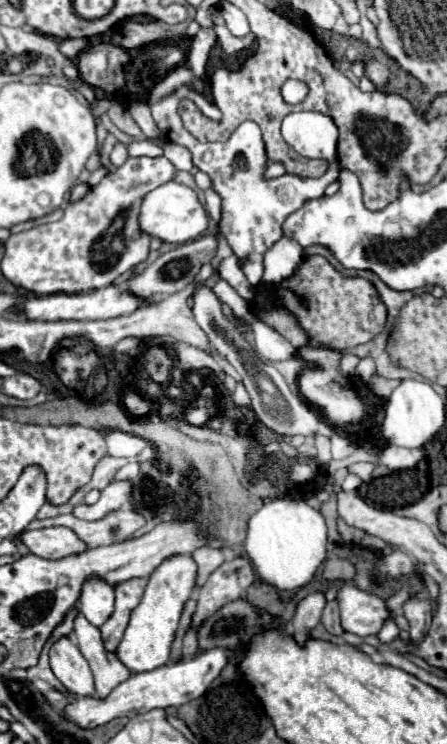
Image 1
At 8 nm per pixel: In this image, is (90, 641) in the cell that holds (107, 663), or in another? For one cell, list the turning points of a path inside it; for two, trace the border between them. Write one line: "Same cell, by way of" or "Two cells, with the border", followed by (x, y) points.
Same cell, by way of (96, 654)

